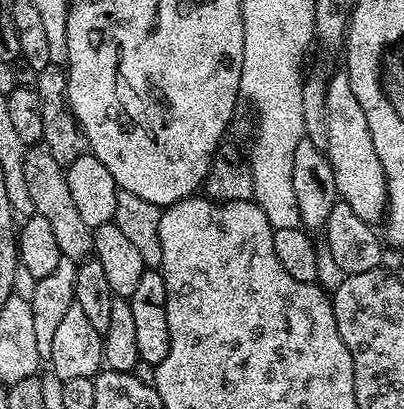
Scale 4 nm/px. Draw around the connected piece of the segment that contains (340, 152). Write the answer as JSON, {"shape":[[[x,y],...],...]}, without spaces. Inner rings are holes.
{"shape":[[[345,74],[328,79],[327,125],[329,142],[325,151],[333,170],[338,199],[349,202],[357,218],[366,224],[378,225],[387,211],[387,179],[373,146],[373,134],[369,134],[369,122],[365,122],[365,110],[361,110],[361,102],[357,102],[357,94],[353,94],[353,86],[349,86]]]}

